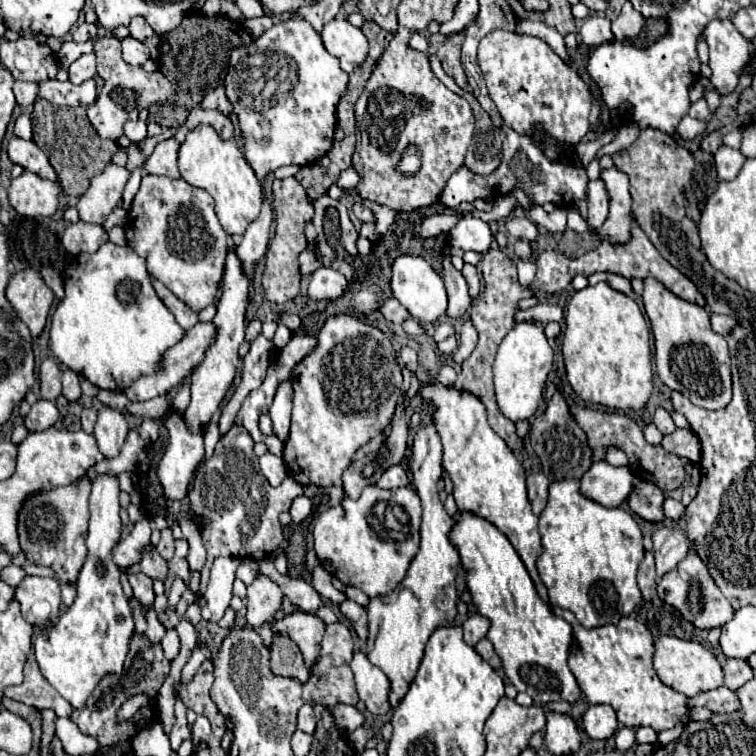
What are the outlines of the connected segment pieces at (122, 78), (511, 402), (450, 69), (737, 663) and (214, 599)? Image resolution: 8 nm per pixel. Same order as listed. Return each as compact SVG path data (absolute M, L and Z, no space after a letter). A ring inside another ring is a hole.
M106 35L100 37L96 41L96 63L98 63L98 75L106 81L102 87L102 93L98 95L96 103L88 107L88 119L94 125L94 129L98 131L98 135L102 139L112 139L116 141L122 135L122 125L128 119L138 119L138 113L142 109L152 107L154 103L166 103L172 99L174 95L174 85L172 81L160 73L146 73L142 67L134 67L124 63L122 55L120 55L120 41L114 35Z
M518 323L500 343L494 361L494 391L500 413L512 423L532 419L540 401L544 383L552 369L552 349L544 337L540 323Z
M454 33L450 35L438 49L438 59L442 61L442 67L446 71L446 75L450 75L464 91L470 91L470 85L466 81L462 63L460 63L460 47L464 43L464 33Z
M728 659L724 669L724 685L732 691L740 689L746 681L752 679L752 669L744 659Z
M218 557L214 561L206 593L198 601L204 621L218 623L224 611L230 607L232 583L234 583L234 573L236 573L238 563L240 559L236 557Z

